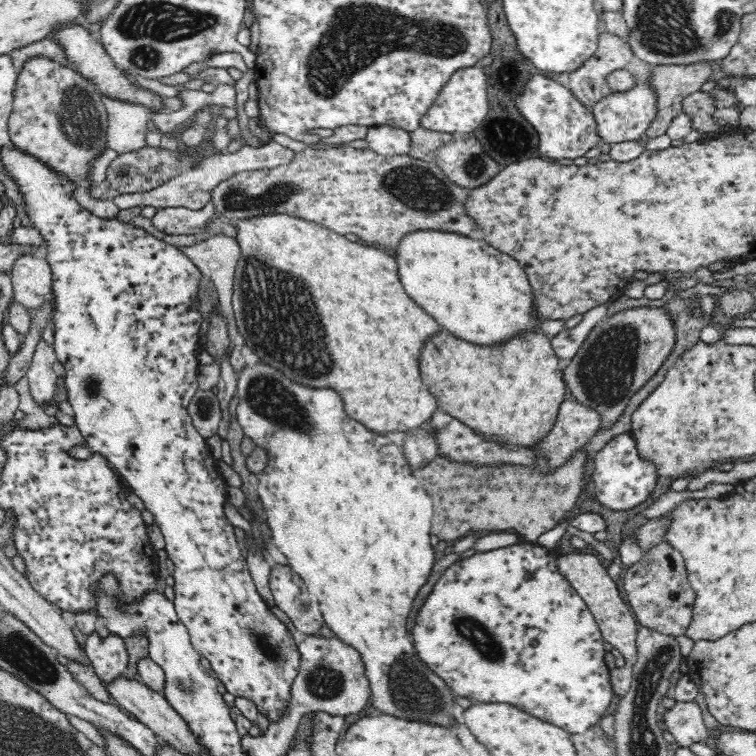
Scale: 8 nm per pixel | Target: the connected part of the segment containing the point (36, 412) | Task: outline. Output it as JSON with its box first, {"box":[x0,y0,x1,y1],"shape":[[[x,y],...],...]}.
{"box":[14,377,58,430],"shape":[[[27,377],[21,378],[14,386],[19,394],[19,408],[23,417],[18,421],[19,426],[28,430],[46,428],[52,424],[58,424],[55,416],[48,416],[44,408],[40,406],[30,394]]]}

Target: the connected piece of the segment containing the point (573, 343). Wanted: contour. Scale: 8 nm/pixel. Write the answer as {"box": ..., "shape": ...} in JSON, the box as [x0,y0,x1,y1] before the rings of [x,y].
{"box":[540,303,609,362],"shape":[[[609,303],[600,304],[583,314],[582,320],[574,328],[565,328],[565,320],[544,320],[540,332],[554,336],[550,340],[555,356],[560,360],[570,362],[579,352],[590,330],[608,316]]]}

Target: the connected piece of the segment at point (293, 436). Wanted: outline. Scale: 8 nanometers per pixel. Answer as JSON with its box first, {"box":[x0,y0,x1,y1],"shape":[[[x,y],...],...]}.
{"box":[235,361,462,728],"shape":[[[262,361],[255,366],[246,365],[239,372],[235,396],[237,397],[237,419],[243,433],[250,437],[256,446],[266,451],[266,457],[268,457],[266,466],[257,474],[257,477],[259,478],[258,495],[265,506],[265,517],[271,528],[271,542],[286,555],[293,572],[304,579],[307,589],[318,599],[328,628],[331,628],[342,642],[353,646],[361,654],[361,659],[365,664],[365,675],[371,684],[372,706],[384,714],[392,714],[392,716],[406,718],[406,720],[426,720],[432,724],[444,724],[444,727],[452,728],[452,724],[458,721],[458,718],[462,722],[462,716],[454,712],[456,695],[436,673],[432,672],[428,666],[424,666],[424,662],[416,655],[412,640],[406,633],[406,618],[410,614],[410,608],[418,590],[426,584],[428,574],[432,572],[436,549],[430,545],[430,520],[434,514],[432,497],[424,491],[420,480],[412,475],[412,467],[404,457],[401,446],[396,445],[386,435],[379,435],[353,418],[348,418],[344,414],[344,404],[340,396],[332,388],[308,388],[308,386],[296,384],[284,378],[282,372],[272,370],[272,366]]]}

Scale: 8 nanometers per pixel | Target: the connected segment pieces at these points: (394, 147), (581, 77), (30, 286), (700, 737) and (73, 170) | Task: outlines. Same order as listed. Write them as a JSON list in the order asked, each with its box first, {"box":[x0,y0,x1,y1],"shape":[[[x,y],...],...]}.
[{"box":[365,125,410,155],"shape":[[[388,125],[370,127],[365,139],[369,147],[381,155],[408,155],[410,150],[409,132]]]},{"box":[569,32,634,106],"shape":[[[608,32],[598,34],[598,46],[592,56],[580,68],[569,72],[574,96],[582,104],[594,106],[612,91],[607,83],[608,74],[624,68],[634,55],[626,38]]]},{"box":[13,253,52,308],"shape":[[[23,253],[13,265],[14,300],[28,308],[38,308],[51,295],[52,271],[40,254]]]},{"box":[660,702,710,746],"shape":[[[679,702],[670,709],[663,709],[660,725],[676,739],[679,746],[706,743],[710,735],[702,720],[702,710],[694,702]]]},{"box":[7,56,108,188],"shape":[[[30,56],[30,58],[22,64],[22,68],[19,70],[13,92],[13,109],[7,124],[11,144],[17,146],[20,150],[27,152],[27,154],[31,154],[32,156],[39,158],[50,168],[53,168],[58,172],[62,172],[64,176],[67,176],[74,184],[77,184],[77,186],[89,188],[90,181],[88,181],[88,175],[86,175],[86,172],[88,172],[88,164],[90,164],[90,160],[92,160],[92,158],[96,158],[98,154],[102,154],[102,152],[104,152],[104,148],[107,147],[106,132],[108,128],[108,117],[102,96],[103,94],[97,85],[90,82],[90,80],[88,80],[83,74],[80,74],[73,65],[68,65],[67,63],[62,64],[61,62],[50,60],[45,56]]]}]

